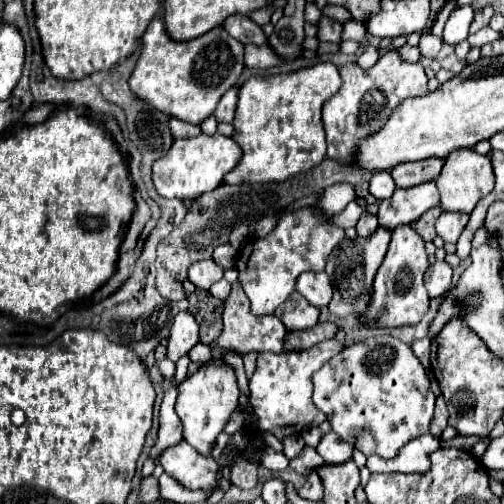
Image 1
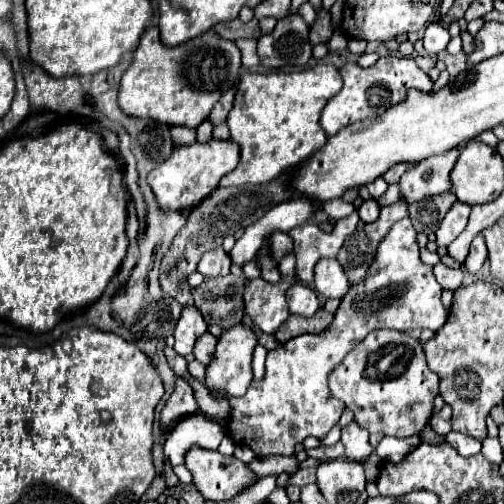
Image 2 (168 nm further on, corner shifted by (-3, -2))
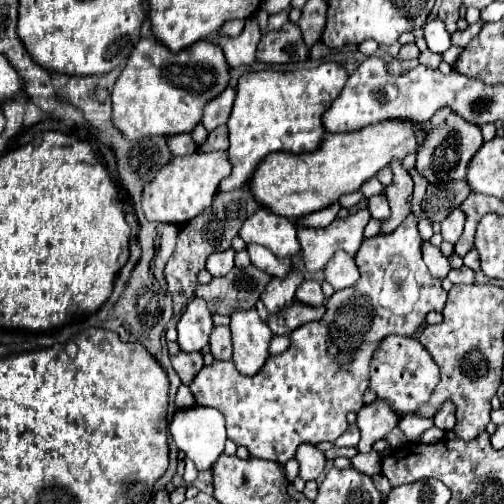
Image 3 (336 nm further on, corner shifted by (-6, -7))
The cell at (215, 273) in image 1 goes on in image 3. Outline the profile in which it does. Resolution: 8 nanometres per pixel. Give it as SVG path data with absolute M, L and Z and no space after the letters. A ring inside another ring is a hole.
M229 248L227 252L215 252L207 258L207 272L211 276L227 276L233 270L233 256L235 250Z

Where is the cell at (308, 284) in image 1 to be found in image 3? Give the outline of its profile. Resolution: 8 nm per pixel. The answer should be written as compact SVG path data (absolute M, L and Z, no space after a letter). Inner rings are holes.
M339 250L331 256L331 260L327 262L325 270L323 270L325 280L335 288L335 290L343 290L353 286L359 280L359 270L355 264L355 258L349 256L347 252Z

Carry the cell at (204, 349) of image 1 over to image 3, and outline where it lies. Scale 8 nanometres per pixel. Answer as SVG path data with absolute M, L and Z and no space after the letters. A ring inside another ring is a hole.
M217 326L217 328L213 328L213 332L209 336L209 350L211 350L215 360L229 360L231 358L233 346L231 346L229 326Z

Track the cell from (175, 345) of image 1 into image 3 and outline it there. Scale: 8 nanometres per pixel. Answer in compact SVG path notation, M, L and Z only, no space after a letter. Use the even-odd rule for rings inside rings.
M193 298L193 302L187 306L181 320L177 322L179 332L177 344L181 346L183 352L201 352L207 346L211 330L213 330L211 312L207 310L201 298Z

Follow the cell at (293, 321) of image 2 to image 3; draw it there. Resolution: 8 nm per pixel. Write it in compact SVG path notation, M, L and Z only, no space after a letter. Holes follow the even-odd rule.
M293 302L289 308L285 308L283 312L279 314L271 314L269 316L269 328L273 330L273 334L277 336L289 336L295 328L307 324L307 322L315 322L315 320L321 320L325 314L325 308L319 306L319 308L311 308L311 306L305 306L305 304L299 304L299 302Z

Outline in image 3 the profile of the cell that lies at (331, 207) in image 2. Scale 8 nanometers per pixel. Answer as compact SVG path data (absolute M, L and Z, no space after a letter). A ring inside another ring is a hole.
M335 202L335 204L331 204L331 206L327 206L327 208L323 208L323 210L319 210L319 212L313 212L313 214L309 214L309 216L305 216L299 224L303 224L303 226L307 224L307 226L313 226L313 228L329 226L329 224L335 220L337 210L339 210L339 204Z

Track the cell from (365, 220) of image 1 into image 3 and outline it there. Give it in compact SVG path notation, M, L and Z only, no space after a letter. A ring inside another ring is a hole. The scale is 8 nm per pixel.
M379 194L379 196L371 196L369 198L369 212L371 212L371 218L375 220L385 220L389 216L389 204L387 204L387 198L385 194Z

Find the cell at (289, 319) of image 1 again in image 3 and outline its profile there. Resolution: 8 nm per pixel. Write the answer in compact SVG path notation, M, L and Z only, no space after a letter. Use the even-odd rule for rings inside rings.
M305 280L299 288L297 288L297 294L295 294L295 300L305 304L305 306L321 306L323 304L323 292L321 292L321 284L317 280Z

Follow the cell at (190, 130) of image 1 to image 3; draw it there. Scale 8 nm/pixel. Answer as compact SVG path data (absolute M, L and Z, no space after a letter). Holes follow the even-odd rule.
M175 134L167 138L167 146L173 156L185 156L197 152L197 144L193 142L191 134Z

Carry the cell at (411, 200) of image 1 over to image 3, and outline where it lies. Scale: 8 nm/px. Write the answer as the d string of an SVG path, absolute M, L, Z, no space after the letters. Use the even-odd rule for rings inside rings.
M439 110L435 116L427 122L427 136L425 144L417 154L417 170L429 184L439 184L447 180L463 180L467 174L467 164L473 158L473 154L481 148L483 136L477 124L463 120L453 110Z

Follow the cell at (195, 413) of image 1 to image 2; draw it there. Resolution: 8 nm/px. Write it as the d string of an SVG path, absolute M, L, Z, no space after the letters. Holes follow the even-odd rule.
M236 323L230 329L222 329L214 359L206 367L206 387L210 391L224 389L232 397L244 395L244 391L248 389L248 385L252 381L252 353L254 353L256 343L258 343L258 339L256 339L254 329L244 323Z

